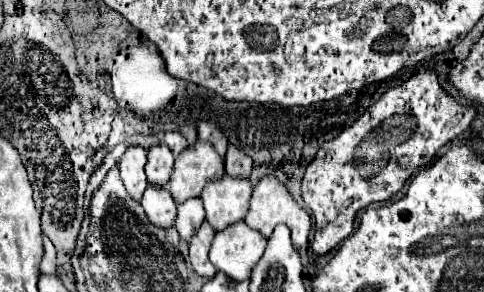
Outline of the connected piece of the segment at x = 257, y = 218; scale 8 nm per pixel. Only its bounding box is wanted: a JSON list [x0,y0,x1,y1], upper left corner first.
[244,176,310,250]

